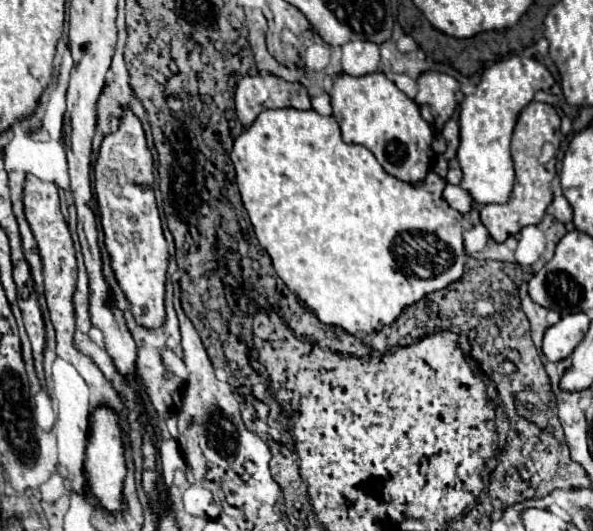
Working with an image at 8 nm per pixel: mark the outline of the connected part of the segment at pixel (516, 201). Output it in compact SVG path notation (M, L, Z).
M530 102L522 110L518 124L514 128L514 136L512 136L512 160L514 160L514 170L516 170L516 182L514 182L514 190L510 194L510 200L506 204L486 204L480 212L482 224L488 228L490 236L496 242L504 242L508 236L518 234L522 228L542 222L546 208L552 202L552 180L556 176L556 170L554 170L552 162L546 166L540 166L538 156L542 152L544 142L558 144L560 134L562 134L560 132L560 116L550 104Z

